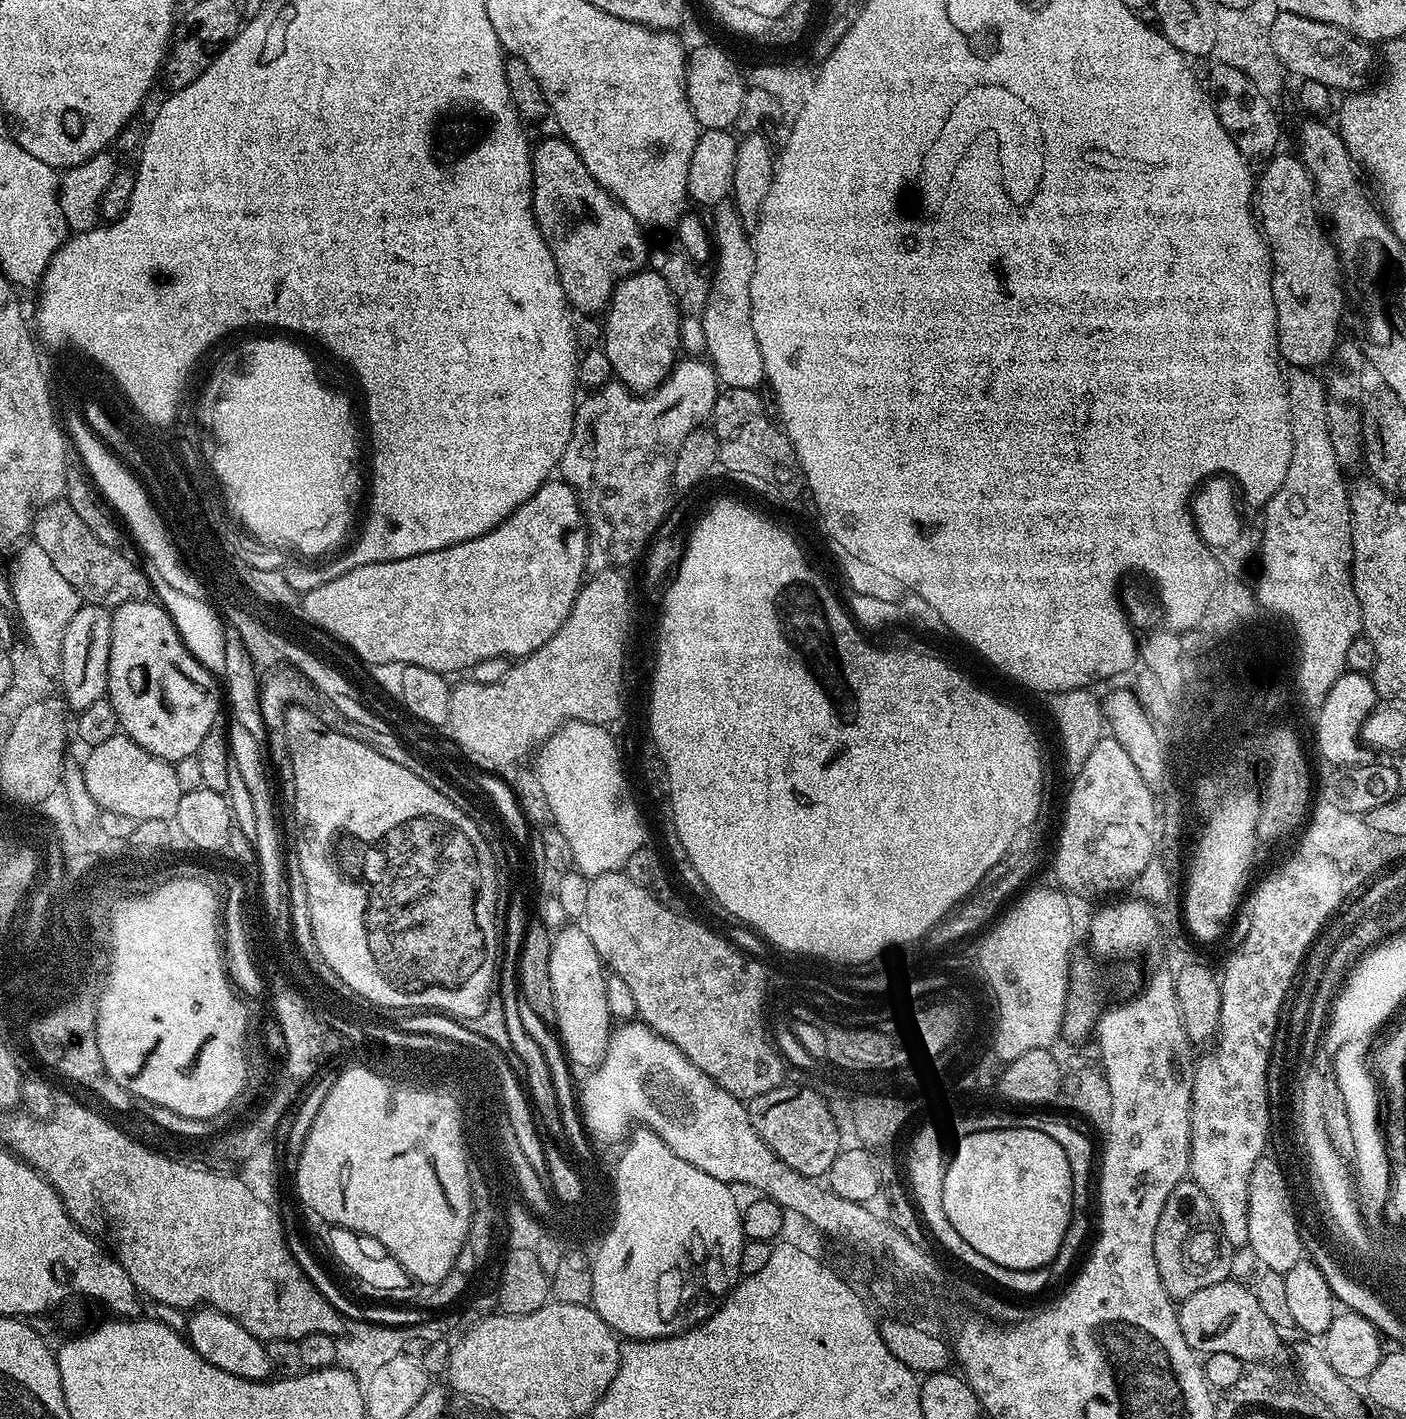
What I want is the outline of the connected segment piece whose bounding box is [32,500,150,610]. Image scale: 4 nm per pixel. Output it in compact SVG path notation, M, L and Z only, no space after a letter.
M66 500L50 503L36 513L32 540L49 555L58 574L70 586L74 586L81 601L111 610L131 600L149 599L150 587L143 567L127 560L120 548L98 542L98 538L94 538L94 530L90 530L90 526L86 526L86 522L74 514L74 508Z

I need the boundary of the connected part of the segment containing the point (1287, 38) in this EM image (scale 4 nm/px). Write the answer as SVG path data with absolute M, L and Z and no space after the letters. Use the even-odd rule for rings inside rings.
M1279 11L1270 39L1270 51L1289 73L1292 71L1294 75L1300 76L1301 81L1313 80L1343 94L1361 91L1369 83L1373 49L1365 41L1356 39L1338 26Z

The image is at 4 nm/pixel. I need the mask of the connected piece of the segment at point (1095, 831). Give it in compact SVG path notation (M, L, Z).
M1101 738L1098 746L1094 746L1094 750L1090 750L1090 758L1086 758L1086 762L1075 773L1076 781L1070 784L1066 792L1066 799L1062 804L1064 809L1064 821L1060 824L1060 837L1056 840L1056 876L1059 887L1065 893L1073 894L1077 892L1080 896L1108 896L1120 894L1123 888L1128 888L1137 883L1142 874L1142 870L1146 870L1146 866L1151 861L1151 856L1158 851L1155 848L1155 836L1161 829L1161 813L1156 813L1156 796L1157 793L1150 786L1146 786L1146 782L1142 778L1142 774L1138 774L1138 766L1134 766L1134 762L1130 759L1130 754L1126 754L1126 750L1122 750L1122 746L1116 740L1111 738Z

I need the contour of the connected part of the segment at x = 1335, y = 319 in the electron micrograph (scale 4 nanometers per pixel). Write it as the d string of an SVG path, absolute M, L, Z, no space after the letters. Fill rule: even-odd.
M1276 154L1271 157L1263 165L1264 173L1259 173L1258 179L1254 184L1254 208L1258 213L1258 224L1264 233L1264 239L1268 241L1268 253L1276 259L1276 277L1275 277L1275 291L1276 300L1274 306L1276 307L1276 341L1280 347L1280 358L1285 365L1291 366L1296 370L1316 370L1319 369L1319 364L1327 365L1333 359L1333 355L1337 349L1337 345L1342 339L1342 331L1340 332L1340 319L1344 316L1344 308L1346 308L1346 301L1340 297L1339 288L1337 288L1337 279L1341 276L1340 264L1338 254L1336 253L1336 246L1332 243L1329 233L1326 231L1325 225L1322 223L1321 213L1318 211L1318 205L1314 199L1312 190L1312 178L1308 175L1308 170L1305 168L1303 162L1300 161L1299 155L1292 154L1292 156L1280 156Z

